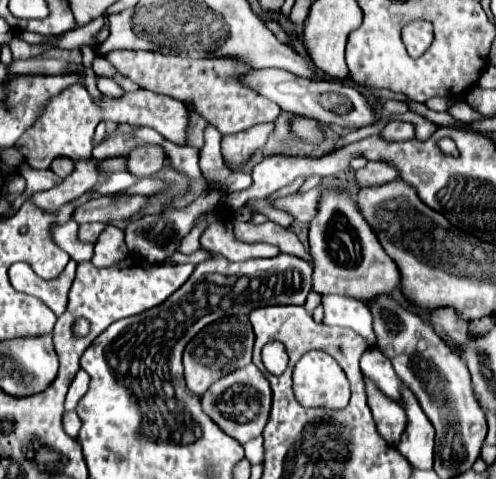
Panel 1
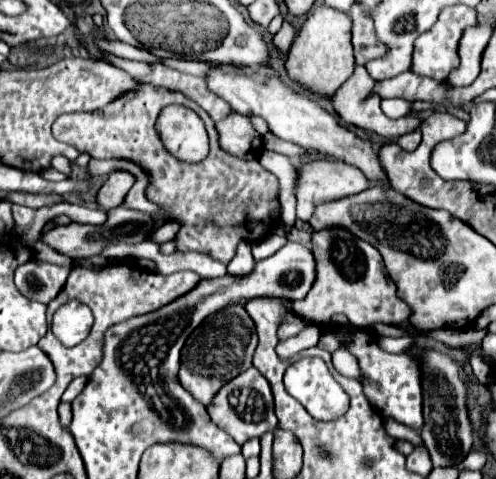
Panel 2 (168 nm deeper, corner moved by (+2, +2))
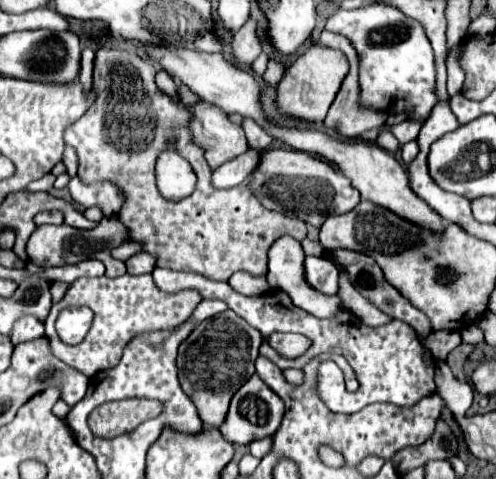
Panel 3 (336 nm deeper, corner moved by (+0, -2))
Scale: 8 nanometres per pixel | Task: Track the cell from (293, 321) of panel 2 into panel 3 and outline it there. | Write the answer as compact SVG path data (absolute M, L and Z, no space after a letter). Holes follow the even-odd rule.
M156 267L152 271L152 277L154 277L154 283L166 293L180 291L180 289L198 289L202 293L202 299L226 301L234 313L244 317L252 327L256 327L264 335L260 353L264 357L270 357L270 361L276 363L280 369L303 368L310 361L310 357L316 357L326 351L340 353L342 357L346 357L346 361L350 363L350 367L356 373L356 379L360 381L360 389L356 393L348 393L342 401L334 403L334 413L348 415L348 413L360 411L362 407L372 405L372 403L392 403L392 405L400 405L400 407L414 407L422 397L436 393L434 365L426 365L426 361L424 361L426 349L416 339L414 329L410 325L406 325L404 321L392 321L384 327L372 329L368 325L364 325L348 309L342 309L342 313L338 313L332 319L318 319L318 317L306 313L304 309L298 309L296 305L292 305L290 297L280 291L272 291L272 293L266 293L260 297L246 297L246 295L240 295L234 289L230 289L230 285L226 281L210 281L206 277L200 277L198 273L182 273L182 271L162 269L162 267ZM274 331L300 333L300 335L308 337L312 341L312 345L304 355L300 355L296 359L286 359L266 343L266 337Z

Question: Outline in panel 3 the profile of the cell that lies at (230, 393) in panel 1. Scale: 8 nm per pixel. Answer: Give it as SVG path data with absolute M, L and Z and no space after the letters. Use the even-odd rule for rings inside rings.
M252 375L232 397L230 401L230 409L228 409L228 415L226 415L226 421L218 427L222 437L230 443L236 443L236 445L248 445L256 439L264 439L264 437L270 437L276 433L276 429L280 427L280 421L282 421L282 415L284 415L284 403L282 399L258 377L258 375Z

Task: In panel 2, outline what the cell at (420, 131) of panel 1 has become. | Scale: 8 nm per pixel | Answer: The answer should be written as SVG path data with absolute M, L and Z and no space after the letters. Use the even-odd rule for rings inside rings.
M412 131L408 135L402 135L400 141L396 141L404 151L414 151L420 145L420 131Z

